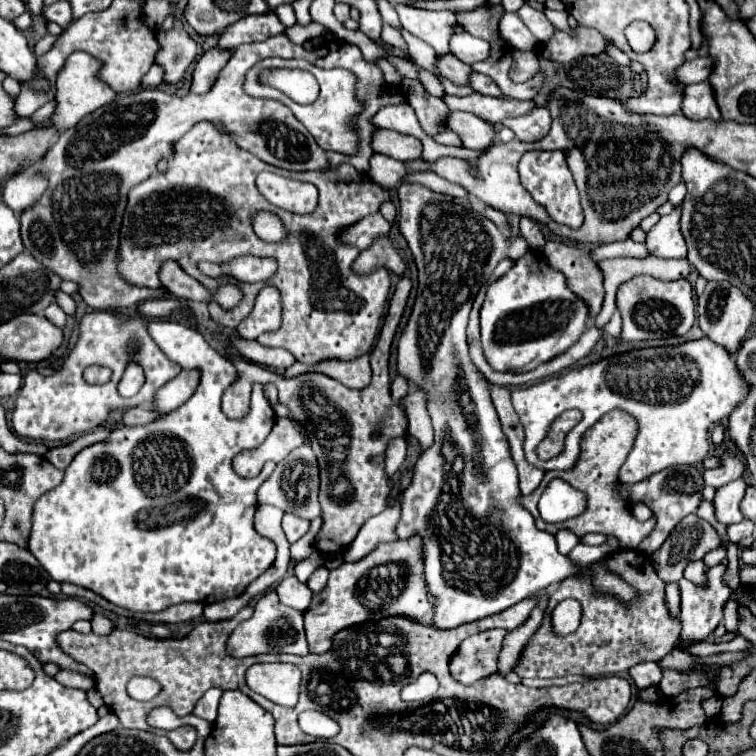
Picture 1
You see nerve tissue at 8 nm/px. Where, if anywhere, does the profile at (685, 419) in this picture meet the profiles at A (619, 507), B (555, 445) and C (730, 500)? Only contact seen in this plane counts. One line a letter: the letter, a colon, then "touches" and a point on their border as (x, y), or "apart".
A: touches (590, 427)
B: touches (565, 436)
C: apart

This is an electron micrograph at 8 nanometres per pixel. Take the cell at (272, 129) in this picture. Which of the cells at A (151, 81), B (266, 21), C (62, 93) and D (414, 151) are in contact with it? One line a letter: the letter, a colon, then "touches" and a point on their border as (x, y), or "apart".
A: touches (149, 88)
B: touches (258, 41)
C: touches (89, 113)
D: touches (370, 142)

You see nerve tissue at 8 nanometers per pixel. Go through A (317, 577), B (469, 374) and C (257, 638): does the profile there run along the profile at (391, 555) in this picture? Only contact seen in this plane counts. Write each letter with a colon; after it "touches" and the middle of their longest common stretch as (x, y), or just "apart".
A: touches (325, 584)
B: touches (422, 557)
C: touches (305, 633)

